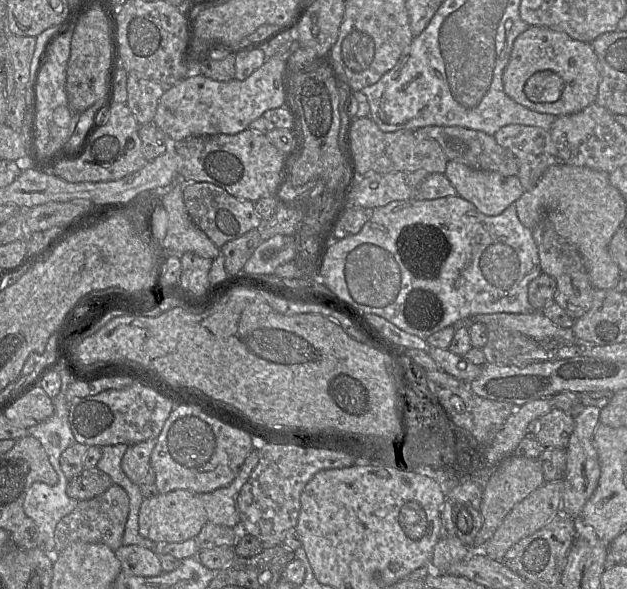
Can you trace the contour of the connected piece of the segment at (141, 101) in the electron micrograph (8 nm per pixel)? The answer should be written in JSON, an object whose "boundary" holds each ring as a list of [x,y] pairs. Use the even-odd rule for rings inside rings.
{"boundary":[[[136,71],[128,72],[126,105],[140,125],[153,122],[164,92],[165,87],[159,82],[143,77]]]}

